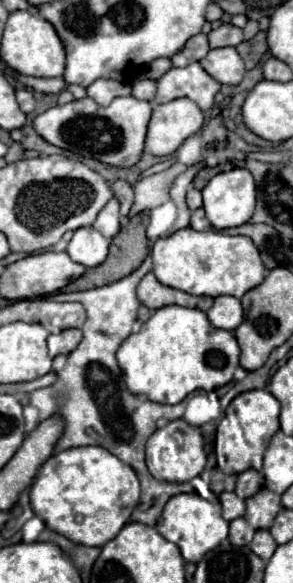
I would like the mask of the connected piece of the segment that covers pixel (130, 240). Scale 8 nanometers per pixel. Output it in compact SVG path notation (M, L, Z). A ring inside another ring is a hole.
M136 214L134 218L130 218L128 224L114 236L108 258L100 266L88 268L78 280L72 280L64 290L76 292L106 286L132 274L132 270L136 270L148 254L146 226L148 218L144 214Z

